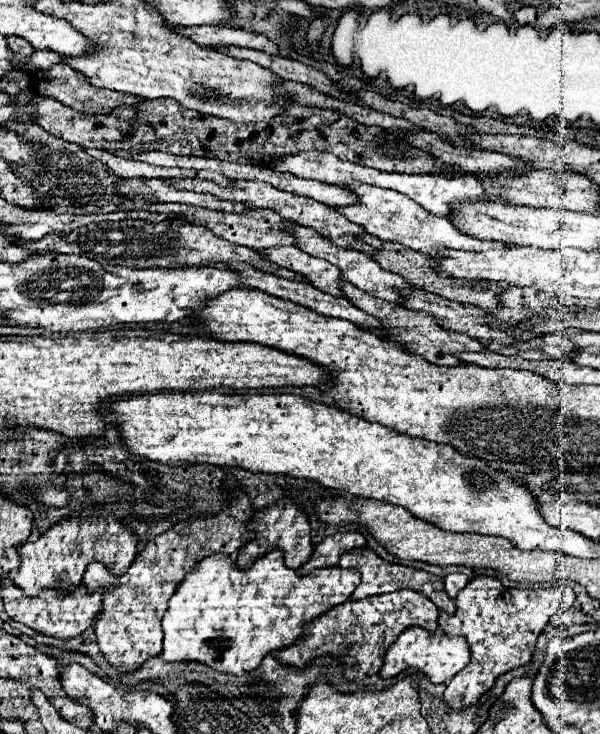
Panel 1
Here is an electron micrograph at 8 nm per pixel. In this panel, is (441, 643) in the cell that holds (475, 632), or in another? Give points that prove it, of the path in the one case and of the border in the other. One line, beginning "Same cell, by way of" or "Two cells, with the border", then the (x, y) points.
Two cells, with the border (439, 627), (446, 634), (465, 636), (471, 652), (471, 660), (468, 662), (468, 665), (462, 668), (450, 682), (445, 683)

